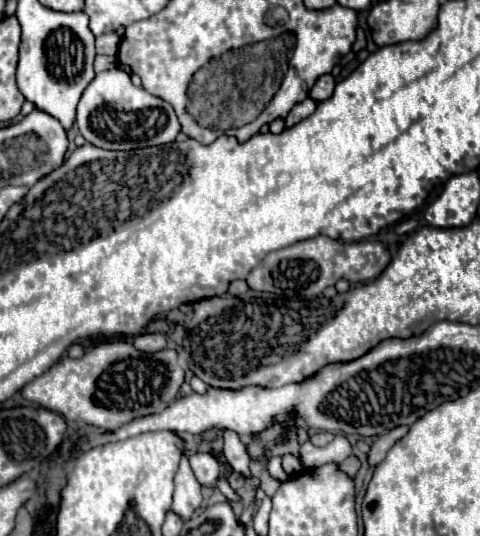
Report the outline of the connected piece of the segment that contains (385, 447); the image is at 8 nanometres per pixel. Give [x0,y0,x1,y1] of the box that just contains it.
[368,427,408,465]

